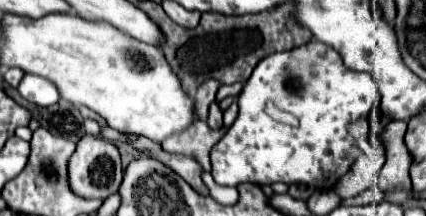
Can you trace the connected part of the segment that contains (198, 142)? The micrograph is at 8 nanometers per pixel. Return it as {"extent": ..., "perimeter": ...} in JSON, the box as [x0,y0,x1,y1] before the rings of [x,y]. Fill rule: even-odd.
{"extent":[163,121,225,171],"perimeter":[[[197,121],[187,131],[171,135],[163,141],[163,149],[167,153],[179,153],[193,157],[205,171],[211,171],[211,147],[225,135],[225,129],[211,129],[205,121]]]}

